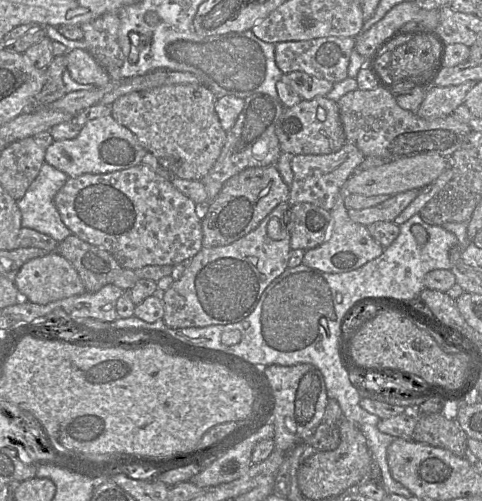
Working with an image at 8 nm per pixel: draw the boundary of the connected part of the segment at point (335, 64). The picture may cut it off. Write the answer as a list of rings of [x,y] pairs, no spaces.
[[[328,36],[310,40],[278,42],[275,44],[275,62],[284,75],[292,71],[303,71],[337,83],[348,77],[349,59],[354,47],[354,37]]]

